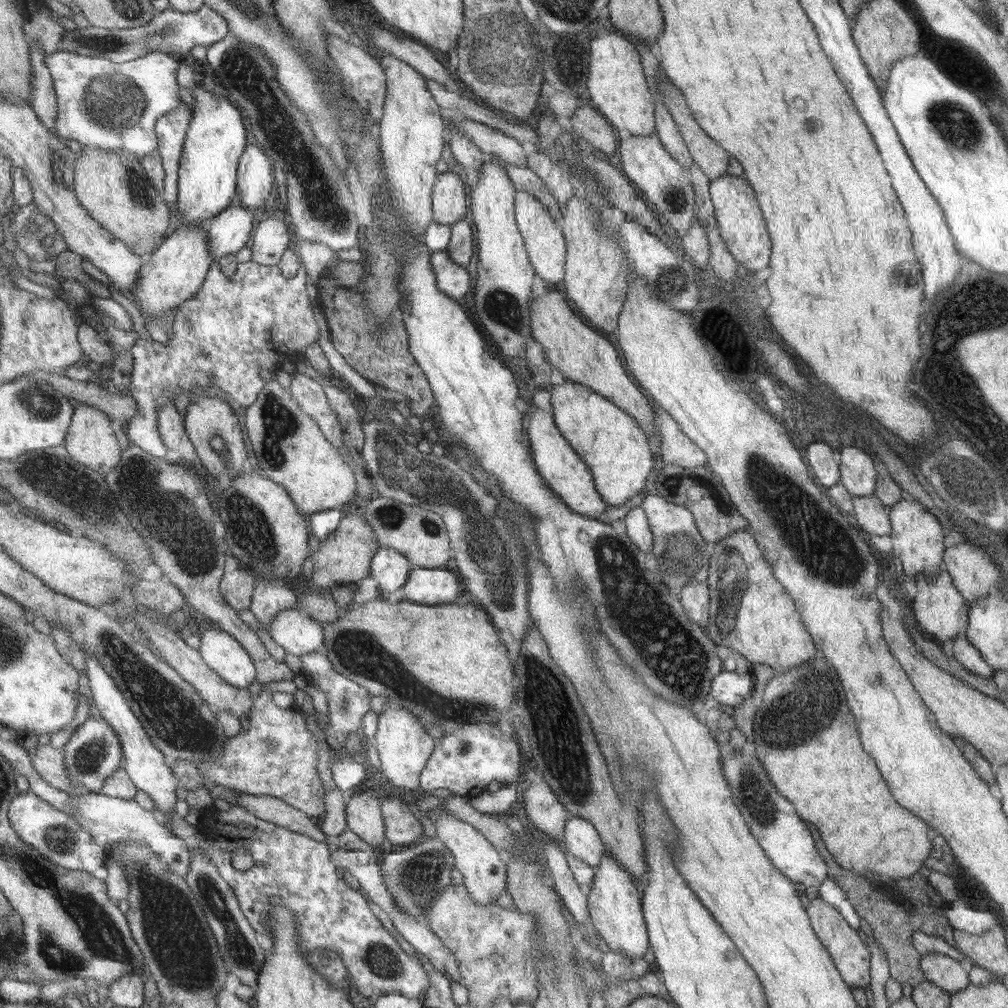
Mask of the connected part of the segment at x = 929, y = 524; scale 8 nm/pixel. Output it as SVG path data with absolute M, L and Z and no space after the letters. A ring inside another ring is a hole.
M897 502L893 508L889 508L889 524L891 524L891 554L899 558L903 566L905 576L923 576L923 578L935 578L941 568L941 554L943 552L943 532L937 516L931 516L929 512L923 512L919 508L921 504L915 502Z

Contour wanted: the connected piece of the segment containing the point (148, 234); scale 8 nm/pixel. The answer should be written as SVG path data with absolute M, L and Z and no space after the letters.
M85 148L71 166L75 176L73 194L91 216L105 226L113 236L121 238L145 262L155 256L155 250L165 242L163 238L171 226L171 206L155 180L145 172L143 158L127 150L93 150Z

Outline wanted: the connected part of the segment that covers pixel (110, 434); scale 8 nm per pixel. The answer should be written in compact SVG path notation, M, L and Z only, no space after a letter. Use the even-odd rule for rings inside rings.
M77 404L73 424L67 434L67 444L65 444L67 456L71 456L73 462L81 462L81 464L93 468L95 472L101 472L107 476L121 464L123 454L125 454L115 436L115 428L117 428L117 422L107 412L93 408L89 404Z

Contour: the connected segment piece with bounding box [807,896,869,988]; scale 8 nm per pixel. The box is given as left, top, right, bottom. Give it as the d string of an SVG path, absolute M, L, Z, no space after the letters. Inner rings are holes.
M819 896L815 900L809 900L809 918L813 922L813 930L825 946L829 946L829 954L833 954L833 962L837 962L837 972L845 974L845 982L849 982L849 988L865 988L869 984L869 954L861 938L857 936L855 928L851 928L845 918L839 916L839 910L831 904L823 902Z

